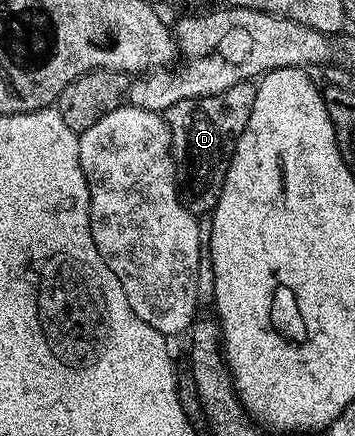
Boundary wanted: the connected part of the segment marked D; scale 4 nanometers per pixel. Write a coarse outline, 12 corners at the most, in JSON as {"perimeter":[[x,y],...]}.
{"perimeter":[[254,81],[165,111],[179,197],[219,203]]}

